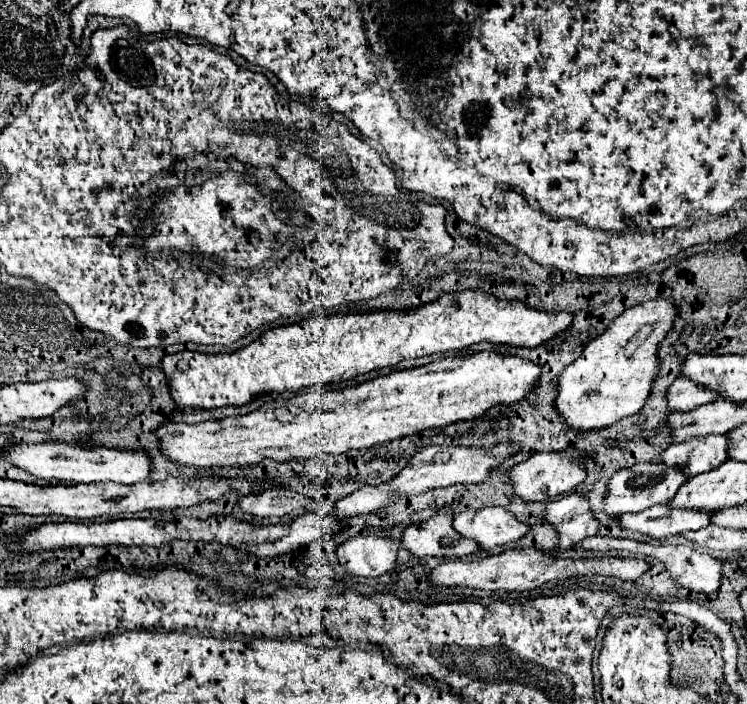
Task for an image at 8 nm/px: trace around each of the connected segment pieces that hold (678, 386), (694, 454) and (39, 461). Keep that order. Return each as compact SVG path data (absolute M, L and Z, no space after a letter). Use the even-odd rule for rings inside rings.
M678 377L668 389L668 409L684 413L686 409L696 409L698 405L718 399L718 391L712 391L688 377Z
M706 435L706 437L690 437L682 443L670 445L662 457L658 457L664 465L680 467L686 475L694 477L698 473L716 469L724 461L728 461L728 435Z
M46 441L36 445L16 445L10 447L8 459L20 469L32 473L34 477L48 481L72 481L72 483L94 483L94 481L114 481L114 483L136 483L150 477L150 455L146 451L120 451L108 447L80 447L64 441Z

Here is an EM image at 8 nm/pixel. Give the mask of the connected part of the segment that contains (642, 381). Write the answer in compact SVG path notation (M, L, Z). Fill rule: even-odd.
M666 297L634 305L616 317L608 329L592 339L582 355L562 371L556 409L572 429L602 429L622 417L638 413L646 405L660 373L658 347L670 333L678 313L676 301Z

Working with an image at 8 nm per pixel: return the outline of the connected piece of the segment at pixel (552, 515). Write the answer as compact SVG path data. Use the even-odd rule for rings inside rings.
M570 493L560 501L550 501L546 505L546 521L556 527L560 533L560 549L572 549L586 537L598 535L600 521L590 511L588 499Z

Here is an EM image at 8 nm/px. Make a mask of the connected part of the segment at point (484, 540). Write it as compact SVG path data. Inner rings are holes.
M486 507L456 515L454 529L464 537L478 541L480 547L488 551L522 539L530 531L530 525L518 521L516 515L504 507Z

